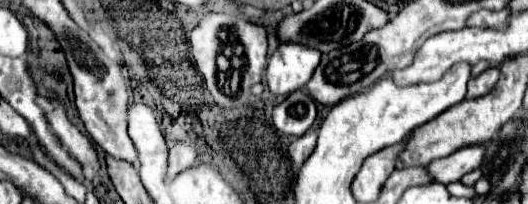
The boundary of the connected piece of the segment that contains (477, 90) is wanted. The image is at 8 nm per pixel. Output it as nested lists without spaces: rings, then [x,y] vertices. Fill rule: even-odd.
[[[489,68],[483,74],[479,74],[477,78],[469,80],[469,90],[467,90],[467,98],[479,98],[485,96],[493,90],[493,86],[499,80],[499,68]]]

